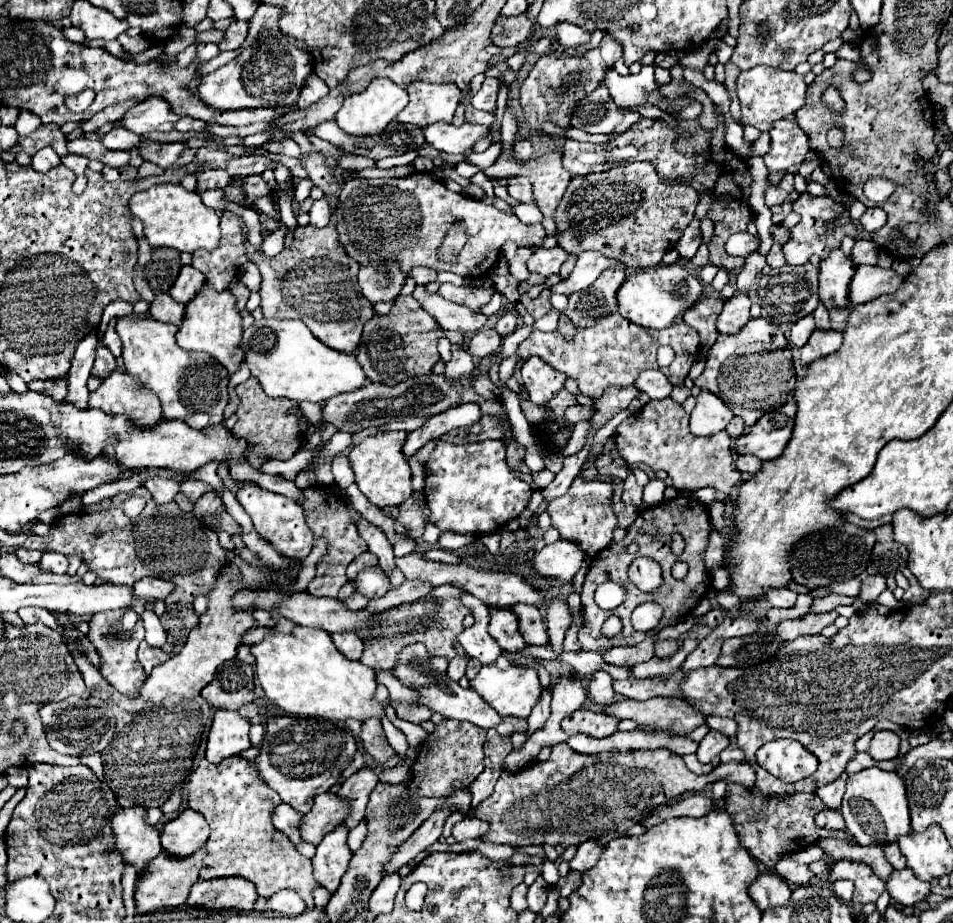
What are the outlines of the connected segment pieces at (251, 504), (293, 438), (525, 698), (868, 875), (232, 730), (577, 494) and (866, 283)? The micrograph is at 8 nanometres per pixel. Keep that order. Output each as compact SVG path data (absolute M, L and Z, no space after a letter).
M245 482L237 490L235 498L245 508L245 512L253 518L253 524L255 524L255 530L259 532L259 536L269 540L287 558L303 560L311 552L311 548L313 548L313 534L307 528L305 514L303 514L301 506L295 500L285 498L281 494L275 494L275 492L269 492L269 490L263 490L263 488L259 488L259 486L251 484L251 482Z
M249 378L249 382L239 384L237 394L241 398L241 406L237 410L237 424L231 432L235 438L247 440L249 448L245 450L245 460L253 468L261 468L261 464L269 460L289 460L297 450L301 450L305 438L299 428L299 418L295 414L289 414L295 406L293 400L265 396L263 388L253 378Z
M499 656L493 664L483 666L479 674L469 682L473 690L493 708L499 716L515 716L515 718L527 718L533 710L533 706L539 700L541 684L535 668L527 666L513 666L505 656Z
M849 860L835 862L831 866L831 872L829 872L829 882L835 882L839 878L855 882L853 904L875 903L885 892L885 882L881 878L877 878L875 872L865 864L857 864L857 862L849 862Z
M217 710L213 718L213 726L209 730L207 752L205 758L211 764L221 764L221 760L247 750L249 744L249 720L241 718L237 712Z
M573 480L569 492L557 500L553 500L553 504L549 504L547 512L553 520L553 526L559 530L561 540L569 540L581 546L581 550L593 558L597 552L605 550L611 544L613 538L613 530L617 528L617 516L613 514L611 508L611 498L613 498L613 484L611 482L587 482L587 480Z
M857 266L849 284L849 302L861 304L883 294L893 294L901 286L903 278L893 268L881 266Z

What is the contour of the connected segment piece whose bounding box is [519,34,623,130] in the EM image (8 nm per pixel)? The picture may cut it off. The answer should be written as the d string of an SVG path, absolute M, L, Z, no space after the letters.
M605 34L599 46L585 52L583 56L567 56L565 52L549 52L541 56L529 72L529 76L525 78L519 98L525 120L531 126L531 130L537 130L535 126L541 126L543 122L555 122L563 130L569 128L569 116L573 114L575 106L581 102L581 98L585 98L589 92L593 92L593 88L601 84L605 68L613 66L615 60L621 58L621 54L621 44L611 34Z

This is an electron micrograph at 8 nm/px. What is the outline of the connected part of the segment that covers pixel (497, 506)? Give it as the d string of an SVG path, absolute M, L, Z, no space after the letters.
M439 440L427 460L425 502L431 510L429 520L457 534L489 534L505 522L517 518L533 494L531 484L517 478L505 460L505 444L501 440L483 440L475 444L449 444Z

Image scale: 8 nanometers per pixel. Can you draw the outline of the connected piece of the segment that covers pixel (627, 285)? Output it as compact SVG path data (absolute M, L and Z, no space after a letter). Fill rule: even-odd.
M679 264L669 266L657 266L649 270L637 270L625 278L621 288L617 290L617 312L631 320L633 324L645 326L645 328L667 328L675 316L683 314L687 308L695 304L703 294L701 282L689 274Z

